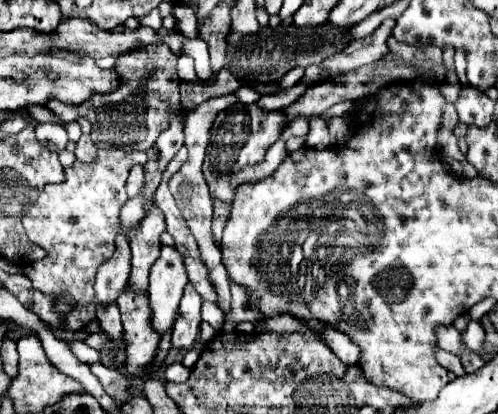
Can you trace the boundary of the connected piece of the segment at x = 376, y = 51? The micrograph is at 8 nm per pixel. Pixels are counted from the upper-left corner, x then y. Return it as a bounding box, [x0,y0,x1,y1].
[322,19,396,75]

